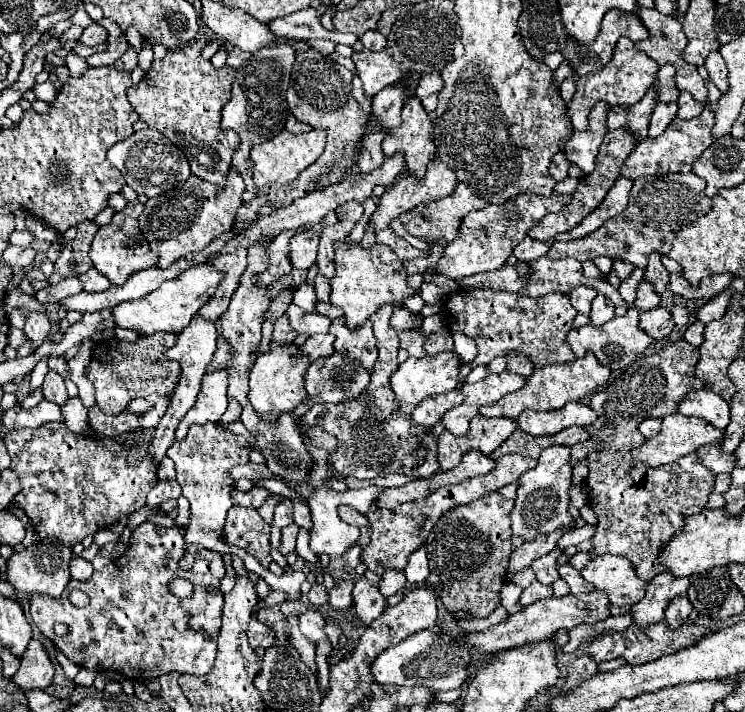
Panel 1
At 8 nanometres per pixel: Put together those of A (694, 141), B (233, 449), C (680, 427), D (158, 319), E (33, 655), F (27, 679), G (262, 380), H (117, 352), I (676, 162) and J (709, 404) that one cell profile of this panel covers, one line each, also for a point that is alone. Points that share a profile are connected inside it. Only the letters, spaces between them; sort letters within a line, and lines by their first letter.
A I
B
C
D
E F
G
H
J

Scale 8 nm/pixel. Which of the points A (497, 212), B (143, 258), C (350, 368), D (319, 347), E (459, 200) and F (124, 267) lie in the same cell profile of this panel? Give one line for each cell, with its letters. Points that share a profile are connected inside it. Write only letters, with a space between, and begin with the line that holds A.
A
B F
C
D
E

